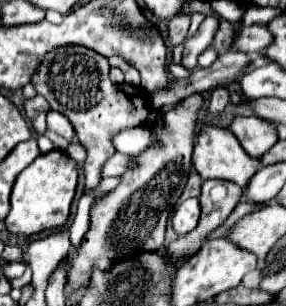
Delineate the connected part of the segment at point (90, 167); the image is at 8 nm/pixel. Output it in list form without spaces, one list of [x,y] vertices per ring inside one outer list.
[[[65,45],[49,51],[33,73],[31,85],[37,95],[43,95],[53,111],[61,111],[73,125],[79,143],[87,149],[85,159],[85,187],[87,193],[101,181],[101,167],[113,155],[113,145],[109,137],[117,133],[117,129],[143,125],[149,117],[151,105],[149,95],[141,87],[131,85],[115,85],[109,79],[109,63],[103,55],[93,49],[81,45]]]

